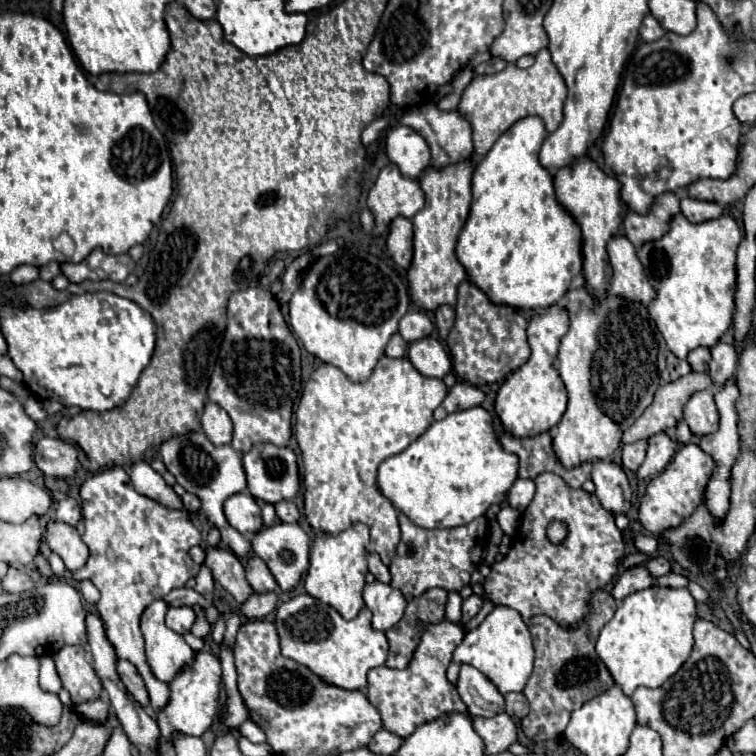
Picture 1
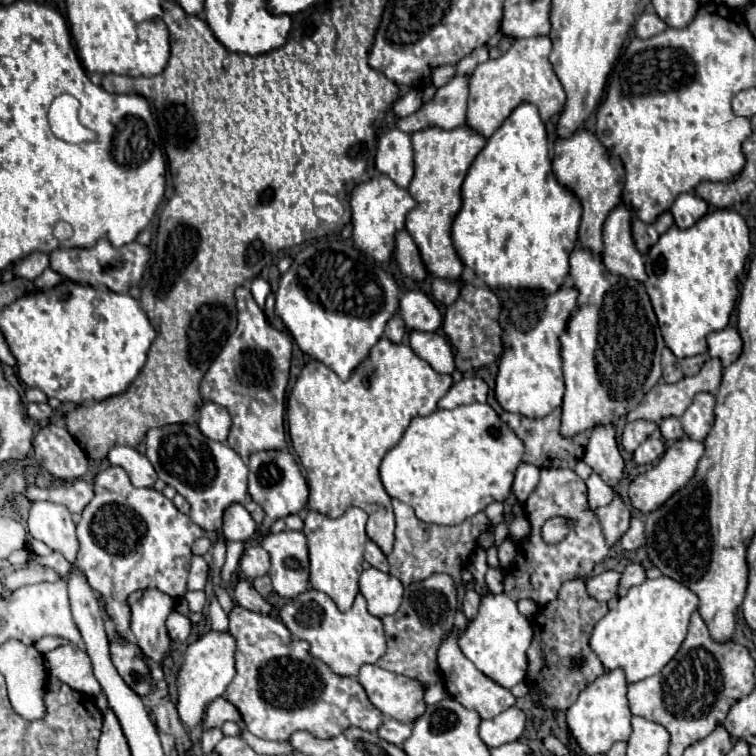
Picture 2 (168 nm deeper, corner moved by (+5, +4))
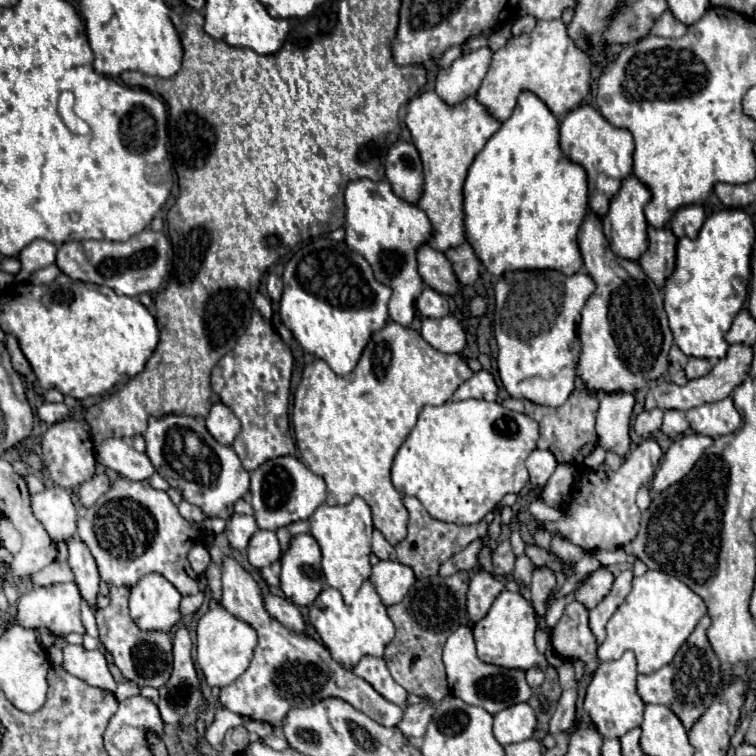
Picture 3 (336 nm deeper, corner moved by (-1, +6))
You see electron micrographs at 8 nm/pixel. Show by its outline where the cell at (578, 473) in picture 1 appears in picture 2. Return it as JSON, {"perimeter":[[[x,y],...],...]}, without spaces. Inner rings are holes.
{"perimeter":[[[556,408],[554,412],[550,412],[548,416],[538,418],[538,420],[530,420],[530,418],[524,418],[520,414],[504,412],[502,420],[524,442],[526,450],[524,450],[522,462],[530,462],[530,464],[534,464],[538,468],[570,468],[570,470],[574,470],[574,466],[584,456],[584,448],[588,444],[588,434],[578,434],[574,438],[562,438],[558,434],[558,428],[560,428],[560,408]]]}

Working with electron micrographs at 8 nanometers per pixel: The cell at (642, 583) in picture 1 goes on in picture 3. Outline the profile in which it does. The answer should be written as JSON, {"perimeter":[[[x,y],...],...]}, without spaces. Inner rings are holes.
{"perimeter":[[[600,566],[596,572],[590,574],[590,578],[578,588],[576,600],[582,602],[588,610],[592,610],[612,588],[614,576],[606,566]]]}

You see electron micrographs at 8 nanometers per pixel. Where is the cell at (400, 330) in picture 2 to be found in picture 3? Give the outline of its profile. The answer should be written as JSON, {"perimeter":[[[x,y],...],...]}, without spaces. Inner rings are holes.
{"perimeter":[[[386,180],[350,182],[344,192],[344,206],[344,240],[348,248],[352,248],[352,252],[358,252],[368,260],[380,284],[392,288],[392,298],[388,302],[390,318],[402,326],[410,326],[416,314],[416,296],[420,296],[420,292],[426,286],[422,276],[418,274],[416,252],[420,246],[428,244],[434,234],[428,216],[418,206],[412,206],[398,198]]]}

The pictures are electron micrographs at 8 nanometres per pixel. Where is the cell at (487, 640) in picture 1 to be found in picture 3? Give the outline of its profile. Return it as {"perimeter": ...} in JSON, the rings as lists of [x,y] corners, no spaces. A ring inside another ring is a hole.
{"perimeter":[[[504,590],[494,600],[486,618],[482,618],[478,624],[472,626],[478,658],[488,664],[502,666],[502,668],[520,668],[520,670],[528,670],[532,666],[546,668],[548,666],[546,658],[542,654],[538,654],[538,650],[534,646],[536,626],[538,626],[538,622],[536,622],[536,612],[534,612],[532,604],[522,594]]]}

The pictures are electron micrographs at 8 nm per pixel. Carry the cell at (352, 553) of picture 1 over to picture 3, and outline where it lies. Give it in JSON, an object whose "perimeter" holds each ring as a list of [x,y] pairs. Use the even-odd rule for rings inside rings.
{"perimeter":[[[356,496],[346,506],[328,506],[320,504],[316,512],[310,516],[310,532],[320,544],[322,550],[322,570],[326,576],[326,582],[340,590],[346,604],[352,604],[356,592],[360,590],[362,582],[370,578],[370,538],[372,538],[372,514],[370,506]]]}

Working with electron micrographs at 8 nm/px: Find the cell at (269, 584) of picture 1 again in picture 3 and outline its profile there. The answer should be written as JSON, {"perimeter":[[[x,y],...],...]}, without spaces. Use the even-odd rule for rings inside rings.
{"perimeter":[[[256,530],[248,544],[248,560],[256,568],[270,566],[280,558],[280,544],[274,530]]]}

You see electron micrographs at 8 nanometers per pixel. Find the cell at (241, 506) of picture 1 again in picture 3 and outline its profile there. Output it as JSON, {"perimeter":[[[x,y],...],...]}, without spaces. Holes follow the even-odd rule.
{"perimeter":[[[232,514],[230,520],[226,522],[224,534],[234,550],[244,550],[256,530],[258,530],[258,526],[256,526],[256,520],[252,516]]]}

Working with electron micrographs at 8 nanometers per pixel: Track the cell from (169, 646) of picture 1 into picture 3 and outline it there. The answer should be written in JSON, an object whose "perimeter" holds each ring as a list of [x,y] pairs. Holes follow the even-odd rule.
{"perimeter":[[[152,572],[148,576],[142,576],[132,588],[130,588],[130,618],[136,622],[138,628],[142,630],[164,630],[168,632],[180,618],[182,614],[178,612],[180,604],[180,592],[158,572]]]}

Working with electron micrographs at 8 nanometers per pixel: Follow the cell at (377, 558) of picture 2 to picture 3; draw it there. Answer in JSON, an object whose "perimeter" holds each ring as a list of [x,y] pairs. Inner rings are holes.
{"perimeter":[[[374,530],[374,536],[372,536],[372,552],[380,560],[394,560],[396,558],[394,546],[384,538],[384,534],[380,530]]]}

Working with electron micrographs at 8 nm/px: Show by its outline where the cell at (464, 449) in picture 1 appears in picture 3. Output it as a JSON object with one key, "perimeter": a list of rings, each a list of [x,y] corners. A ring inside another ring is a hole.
{"perimeter":[[[448,400],[444,402],[442,406],[426,406],[422,412],[420,412],[420,418],[418,418],[418,424],[414,426],[414,430],[410,432],[410,436],[406,438],[406,442],[400,446],[396,458],[394,458],[394,464],[392,464],[392,484],[398,492],[402,492],[404,496],[414,496],[422,502],[422,506],[428,510],[428,514],[436,520],[442,520],[442,522],[452,522],[452,524],[462,524],[462,526],[470,526],[470,524],[476,524],[480,520],[484,520],[484,516],[504,498],[504,494],[508,492],[514,492],[518,494],[526,484],[528,484],[528,470],[526,470],[526,458],[528,454],[536,448],[536,440],[540,438],[540,432],[538,432],[538,424],[536,420],[532,420],[530,416],[526,414],[520,414],[520,412],[512,412],[504,406],[500,406],[498,402],[486,402],[486,400],[464,400],[464,402],[454,402],[454,400]]]}

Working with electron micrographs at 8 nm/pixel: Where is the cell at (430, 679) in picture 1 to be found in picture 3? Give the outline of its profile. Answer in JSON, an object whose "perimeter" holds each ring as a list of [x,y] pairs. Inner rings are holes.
{"perimeter":[[[364,656],[356,666],[352,666],[352,672],[356,676],[364,678],[366,682],[370,682],[374,686],[374,690],[380,692],[386,700],[390,700],[398,706],[406,704],[406,690],[398,682],[394,682],[384,658]]]}

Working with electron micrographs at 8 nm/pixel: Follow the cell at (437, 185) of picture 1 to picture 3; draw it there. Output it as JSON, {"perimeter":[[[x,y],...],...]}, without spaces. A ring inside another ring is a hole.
{"perimeter":[[[424,90],[408,102],[404,122],[424,164],[426,184],[418,206],[426,212],[436,230],[430,240],[430,246],[440,252],[446,252],[448,248],[460,246],[466,240],[462,208],[462,186],[466,180],[466,172],[474,156],[500,128],[500,122],[488,112],[486,106],[476,100],[476,96],[468,96],[458,104],[446,104],[434,90]]]}

